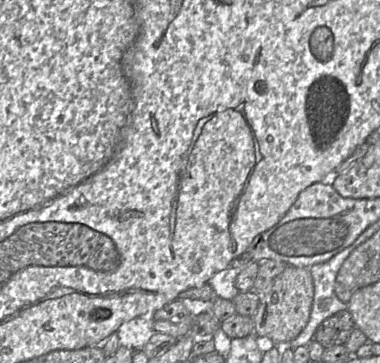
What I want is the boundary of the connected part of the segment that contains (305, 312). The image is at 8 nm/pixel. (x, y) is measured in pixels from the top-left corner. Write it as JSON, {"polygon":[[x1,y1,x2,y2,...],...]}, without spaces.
{"polygon":[[288,265,269,288,259,293,259,306,251,317,254,334,269,338,279,347,286,347,307,325,314,298,314,284,310,271,303,267]]}

